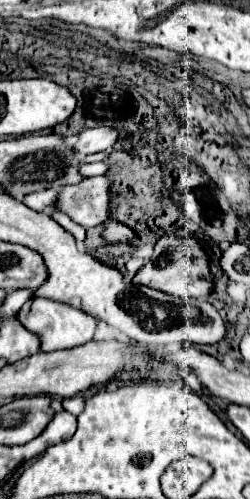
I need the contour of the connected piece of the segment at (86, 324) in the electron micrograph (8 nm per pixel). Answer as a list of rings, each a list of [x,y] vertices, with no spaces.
[[[32,298],[30,302],[26,302],[22,310],[18,312],[18,320],[22,322],[26,330],[30,330],[32,334],[38,334],[42,352],[54,352],[54,350],[64,350],[64,348],[86,344],[92,340],[94,330],[96,330],[94,320],[86,312],[76,310],[64,302],[48,300],[48,298]]]

